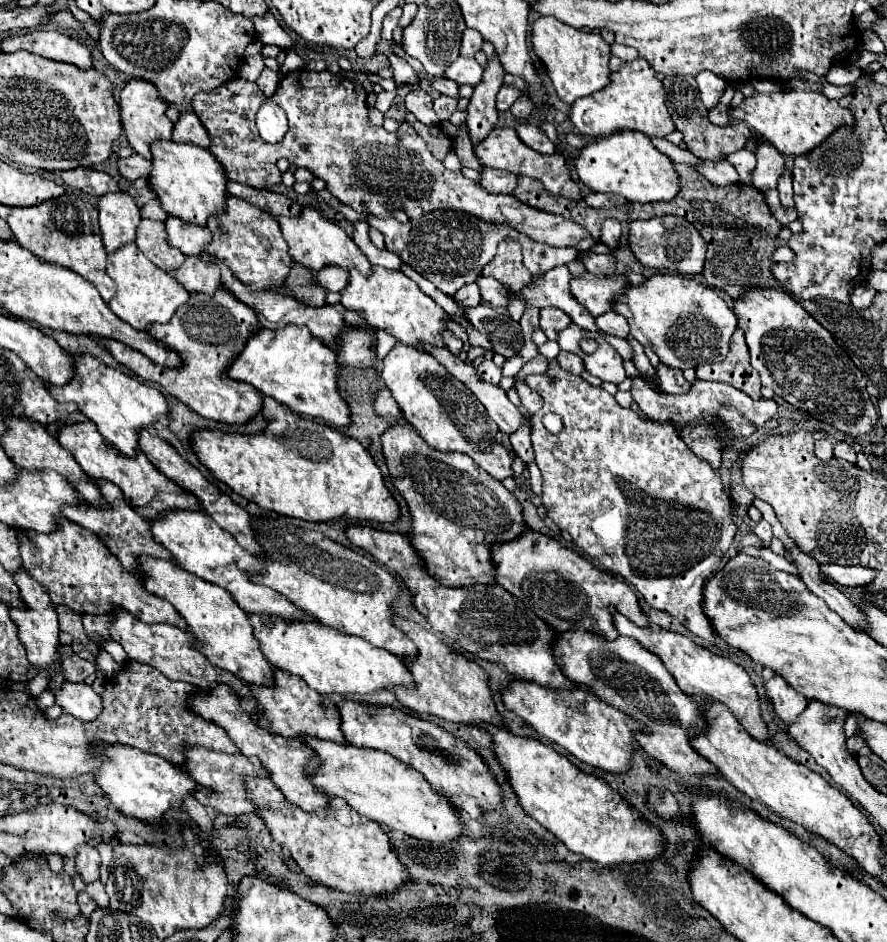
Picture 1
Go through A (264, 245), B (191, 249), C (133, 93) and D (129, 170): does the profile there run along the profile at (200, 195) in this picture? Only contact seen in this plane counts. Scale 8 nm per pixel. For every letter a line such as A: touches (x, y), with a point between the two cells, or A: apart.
A: touches (219, 213)
B: touches (187, 221)
C: touches (155, 141)
D: touches (152, 168)

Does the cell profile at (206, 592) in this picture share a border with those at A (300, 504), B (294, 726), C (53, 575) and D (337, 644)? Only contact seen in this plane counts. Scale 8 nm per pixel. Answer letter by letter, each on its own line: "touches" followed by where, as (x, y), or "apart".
A: apart
B: touches (265, 685)
C: touches (166, 601)
D: touches (259, 642)

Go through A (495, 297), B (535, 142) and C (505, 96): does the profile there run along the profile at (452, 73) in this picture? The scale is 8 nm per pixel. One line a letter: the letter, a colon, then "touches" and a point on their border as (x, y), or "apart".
A: apart
B: apart
C: apart

